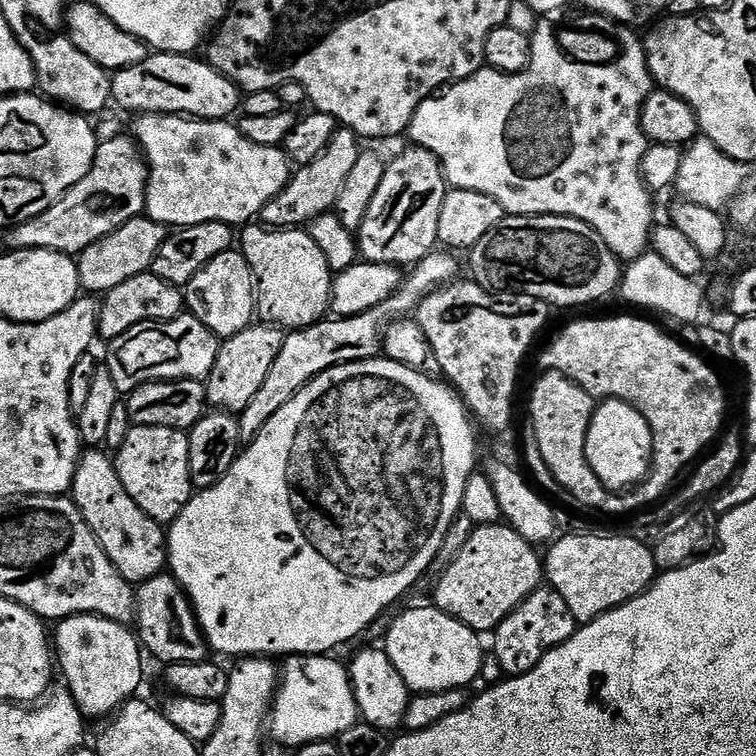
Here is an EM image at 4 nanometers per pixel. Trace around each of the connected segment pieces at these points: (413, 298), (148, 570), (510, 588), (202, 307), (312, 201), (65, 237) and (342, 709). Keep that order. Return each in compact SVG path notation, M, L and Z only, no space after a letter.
M434 250L415 264L409 276L407 273L403 277L399 290L390 299L362 314L325 318L308 328L289 331L282 342L282 350L278 350L278 358L274 358L274 366L270 366L270 374L266 374L266 382L262 382L250 406L238 414L241 441L252 441L262 426L266 426L266 422L270 422L270 418L274 418L274 414L278 414L278 410L282 410L282 406L286 406L286 402L299 394L315 376L334 366L377 359L381 355L382 341L389 325L411 317L431 292L457 279L456 260L452 256L455 255L451 251Z
M88 450L81 455L70 496L122 578L137 585L161 575L168 568L165 529L145 514L130 494L126 494L126 486L122 486L113 457L107 451Z
M507 523L473 527L466 546L458 550L454 562L443 569L436 584L434 606L458 622L470 626L477 634L495 633L496 627L534 590L541 587L546 573L537 549Z
M239 250L218 254L214 262L194 274L191 284L183 285L182 291L187 311L198 313L202 323L218 338L227 338L252 327L258 312L252 268L246 262L243 252Z
M337 127L334 138L327 150L314 162L296 168L288 177L288 184L266 206L262 206L258 220L269 230L283 230L285 228L303 229L311 224L314 218L333 211L338 202L338 194L342 194L342 186L354 167L354 162L362 154L362 141L349 128Z
M131 135L101 139L96 145L96 157L82 182L78 182L54 206L41 216L14 224L3 233L4 248L45 248L76 258L86 246L94 246L102 238L114 234L118 226L130 222L145 211L148 193L148 165L140 145Z
M331 655L289 656L283 661L276 697L268 714L267 731L280 744L299 750L305 744L332 742L361 719L347 667Z

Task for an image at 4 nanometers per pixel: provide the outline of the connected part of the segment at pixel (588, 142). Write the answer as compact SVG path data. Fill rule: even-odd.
M584 14L580 21L577 22L576 28L580 31L580 36L572 36L572 32L568 28L556 29L551 24L551 19L544 18L536 25L536 30L531 34L530 39L532 42L532 49L530 50L530 62L528 63L528 69L524 72L519 72L513 76L507 76L505 72L493 72L491 68L485 66L476 72L470 78L465 80L459 80L456 84L453 84L441 91L435 96L431 96L430 99L424 100L422 106L418 106L418 110L414 114L412 119L412 125L408 127L407 135L412 136L411 143L413 145L425 148L431 156L435 156L437 162L440 164L440 169L444 172L444 178L448 181L452 188L461 188L462 190L474 190L478 194L486 194L490 198L494 198L494 202L498 202L502 205L505 213L509 216L569 216L570 218L578 218L582 222L586 222L590 225L595 232L597 232L602 238L602 242L606 242L606 246L610 246L612 253L617 256L621 262L631 262L638 259L639 256L643 256L645 252L649 251L650 241L652 239L652 230L654 227L654 221L652 221L652 200L654 200L653 193L649 192L647 186L644 184L644 179L640 173L640 167L642 166L642 158L648 153L650 147L650 141L645 136L643 130L640 128L640 107L646 102L646 98L651 92L654 91L654 81L650 70L648 69L648 59L644 53L644 41L638 35L635 36L633 29L626 24L618 24L614 20L609 20L606 16L588 15Z

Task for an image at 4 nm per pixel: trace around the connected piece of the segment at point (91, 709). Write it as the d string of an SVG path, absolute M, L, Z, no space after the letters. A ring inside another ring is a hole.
M67 616L54 628L54 656L58 668L64 671L63 683L72 691L76 705L85 717L111 717L127 701L137 695L144 680L144 660L142 645L133 629L127 624L119 624L104 616Z

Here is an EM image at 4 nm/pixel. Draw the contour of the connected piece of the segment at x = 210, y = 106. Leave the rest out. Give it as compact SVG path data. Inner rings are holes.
M156 52L150 54L138 66L123 68L112 76L113 105L125 108L131 114L147 114L158 112L162 116L186 116L198 120L228 120L231 112L241 107L242 93L230 78L226 78L218 70L214 70L203 59L195 60L192 54L174 52Z

